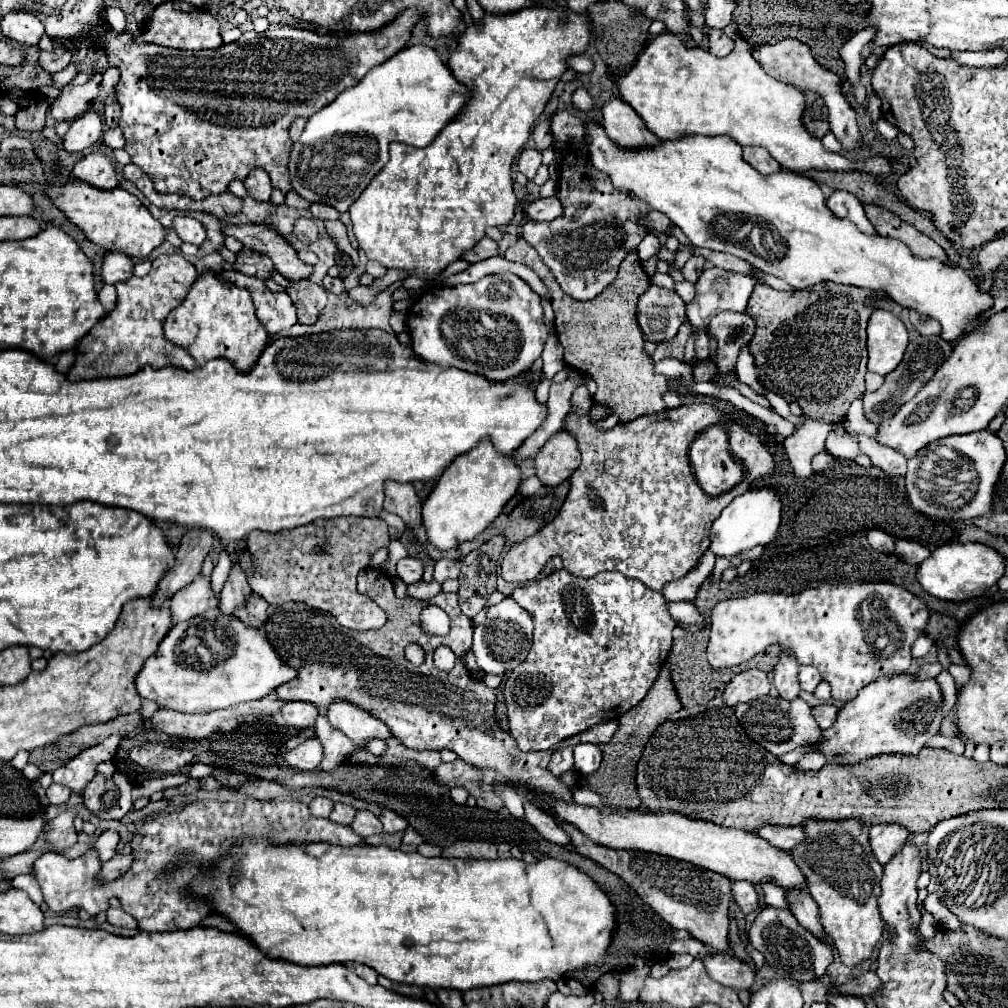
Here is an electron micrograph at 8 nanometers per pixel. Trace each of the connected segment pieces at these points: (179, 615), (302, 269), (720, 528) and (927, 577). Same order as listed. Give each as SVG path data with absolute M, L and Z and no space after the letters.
M198 576L198 580L190 584L190 588L184 588L182 592L178 592L178 596L172 596L170 600L172 624L196 618L216 606L218 606L218 600L212 594L210 580L204 576Z
M252 224L252 226L224 226L222 228L226 236L234 236L244 244L244 248L250 248L258 254L268 256L274 262L274 268L288 280L302 280L308 278L312 272L310 264L304 264L298 260L296 250L274 230Z
M762 488L736 496L722 514L714 520L710 530L710 550L716 558L736 558L754 546L770 544L780 528L780 500L774 490Z
M944 544L932 550L932 556L926 558L916 572L920 586L940 600L962 602L976 596L982 596L990 586L998 582L1004 572L1004 556L992 552L984 544Z

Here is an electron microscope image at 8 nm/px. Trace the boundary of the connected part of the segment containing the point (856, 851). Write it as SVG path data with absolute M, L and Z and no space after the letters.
M812 820L810 824L804 824L804 830L806 830L808 840L806 840L806 844L800 844L798 848L794 848L792 856L794 856L794 862L802 868L802 872L808 880L808 892L812 896L808 892L786 892L786 896L790 900L790 910L796 916L796 920L822 942L826 942L826 934L832 936L834 946L846 966L858 966L872 956L874 948L878 946L878 942L882 938L882 930L884 930L880 912L878 912L882 866L878 864L878 860L874 860L874 856L870 852L868 830L862 828L858 824L858 820L842 820L842 822L814 822Z

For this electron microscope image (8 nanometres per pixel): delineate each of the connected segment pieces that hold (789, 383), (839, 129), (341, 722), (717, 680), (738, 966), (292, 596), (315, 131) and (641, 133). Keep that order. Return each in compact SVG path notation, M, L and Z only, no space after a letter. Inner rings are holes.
M756 284L748 312L756 320L756 332L750 346L750 352L756 360L758 376L766 388L780 394L786 402L798 402L804 414L820 422L842 422L852 400L864 394L864 376L866 376L866 326L872 314L872 306L866 306L868 296L888 298L886 292L872 292L862 288L852 288L852 292L826 292L824 286L784 292L768 284Z
M782 40L778 44L760 44L752 50L754 60L776 80L794 86L798 90L812 90L816 92L820 98L824 98L828 110L830 110L830 130L838 136L838 140L842 142L844 150L854 150L856 144L860 142L860 132L858 132L858 124L856 124L856 112L850 106L846 94L844 94L844 80L834 74L832 70L824 68L814 56L812 52L806 48L806 44L798 42L798 40Z
M346 702L332 704L328 708L328 720L334 728L338 728L342 734L346 734L358 748L364 748L370 740L390 738L390 730L378 722L378 718L370 716L368 712L362 712L360 708L354 708Z
M674 628L674 644L670 650L670 676L672 676L672 684L674 690L678 694L678 700L682 704L682 708L692 708L696 704L706 704L708 700L714 698L716 690L720 688L722 682L730 682L732 676L736 676L736 666L734 668L724 668L724 670L716 670L708 664L706 660L706 634L700 638L696 636L700 632L686 632L684 628Z
M710 952L704 958L704 966L712 980L716 980L722 986L728 986L736 992L742 992L742 990L750 992L754 986L756 972L752 972L740 960L732 958L728 952Z
M332 518L332 520L314 520L306 526L294 528L294 530L284 530L284 532L250 532L246 536L246 544L254 556L258 556L258 572L254 572L254 580L250 582L250 588L260 594L270 606L280 606L284 602L296 600L296 602L306 602L312 608L320 608L330 612L342 626L352 628L352 630L374 630L380 628L386 622L386 614L374 600L368 596L358 594L356 590L356 576L362 568L368 566L370 554L376 552L380 546L388 546L388 524L380 518ZM314 544L330 544L330 552L326 556L314 556L310 548Z
M424 44L402 48L390 60L386 60L386 64L372 68L354 88L348 88L332 104L308 118L300 140L294 142L292 158L288 162L292 188L308 202L330 204L338 212L346 212L348 206L370 184L374 174L386 166L390 142L402 142L412 148L426 148L438 136L438 132L466 108L470 98L470 88L452 74L436 50Z
M612 98L602 106L604 126L608 136L620 146L650 146L658 144L658 138L646 128L644 120L634 112L634 108L620 100Z

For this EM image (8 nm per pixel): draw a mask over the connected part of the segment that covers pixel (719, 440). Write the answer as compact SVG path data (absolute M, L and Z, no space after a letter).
M722 424L706 428L690 448L690 464L701 488L710 496L732 490L744 477L743 465L730 454L728 432Z

